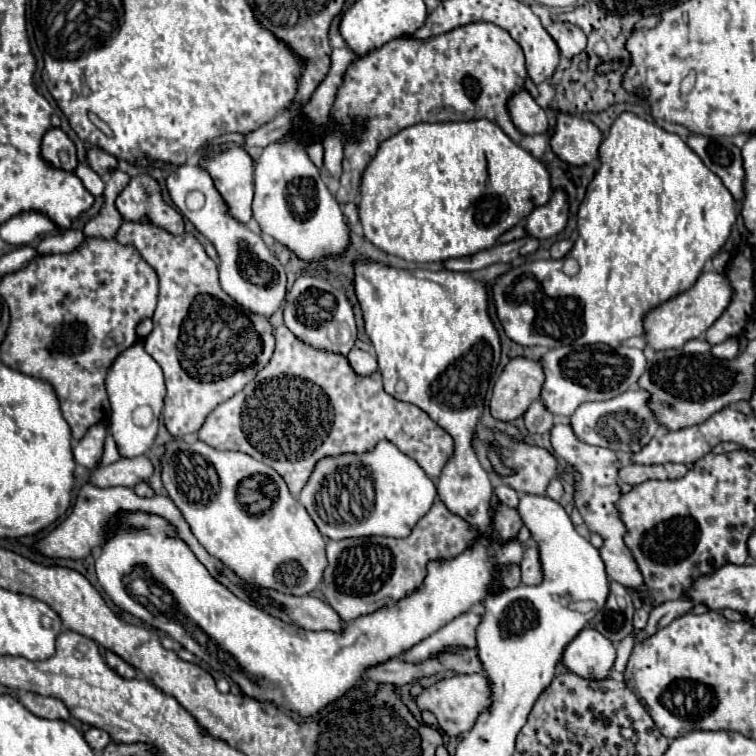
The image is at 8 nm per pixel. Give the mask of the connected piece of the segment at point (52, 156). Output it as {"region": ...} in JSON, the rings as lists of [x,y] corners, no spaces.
{"region":[[[50,128],[44,134],[42,158],[48,160],[52,166],[64,168],[64,170],[74,170],[78,164],[76,146],[62,128]]]}

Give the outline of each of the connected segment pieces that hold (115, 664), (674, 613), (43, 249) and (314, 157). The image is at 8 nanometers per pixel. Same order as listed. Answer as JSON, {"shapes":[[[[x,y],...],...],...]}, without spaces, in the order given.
{"shapes":[[[[106,652],[104,660],[106,660],[106,664],[108,664],[118,676],[122,676],[122,678],[134,678],[134,676],[136,676],[136,670],[134,670],[130,664],[126,664],[120,656],[116,656],[114,652]]],[[[670,600],[670,602],[662,602],[660,606],[654,606],[650,610],[650,618],[648,618],[648,624],[642,628],[642,630],[636,630],[634,632],[634,642],[642,642],[646,640],[648,636],[652,636],[656,630],[664,628],[666,624],[670,624],[674,618],[686,614],[694,604],[690,604],[690,600]]],[[[62,230],[44,238],[38,246],[40,254],[68,254],[78,250],[84,244],[84,234],[80,230]]],[[[310,142],[310,144],[306,144],[306,150],[308,150],[310,160],[316,164],[316,168],[322,168],[322,160],[324,160],[322,144],[320,142]]]]}

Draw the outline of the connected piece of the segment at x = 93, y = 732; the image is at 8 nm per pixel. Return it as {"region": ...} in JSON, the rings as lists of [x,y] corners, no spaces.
{"region":[[[90,728],[90,730],[84,734],[84,740],[86,740],[86,742],[90,744],[90,748],[94,748],[94,750],[102,750],[102,748],[110,742],[108,734],[102,732],[102,730],[98,730],[98,728]]]}

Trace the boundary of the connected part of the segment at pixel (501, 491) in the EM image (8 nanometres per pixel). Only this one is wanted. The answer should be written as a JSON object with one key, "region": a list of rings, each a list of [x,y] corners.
{"region":[[[500,484],[500,486],[494,488],[494,492],[496,492],[496,496],[498,496],[498,500],[500,500],[502,504],[506,504],[506,506],[510,506],[510,508],[516,508],[516,506],[518,506],[518,494],[516,494],[516,490],[512,490],[510,486]]]}

